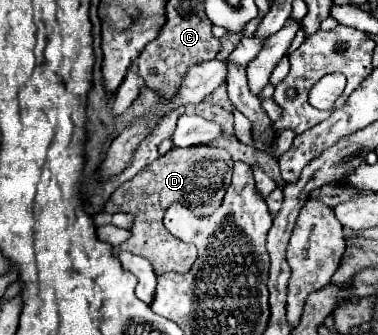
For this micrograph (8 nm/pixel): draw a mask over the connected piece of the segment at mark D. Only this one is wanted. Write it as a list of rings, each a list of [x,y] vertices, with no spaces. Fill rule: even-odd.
[[[190,146],[190,148],[172,148],[166,156],[160,156],[150,164],[150,168],[142,170],[138,176],[130,178],[110,196],[104,210],[108,214],[114,212],[132,212],[136,216],[134,226],[130,228],[132,236],[120,244],[120,250],[146,256],[156,276],[164,272],[188,272],[196,260],[194,244],[186,244],[178,238],[168,238],[168,230],[162,222],[164,212],[172,202],[182,202],[188,208],[218,208],[222,204],[222,196],[230,186],[230,168],[232,158],[224,148],[214,146]]]

